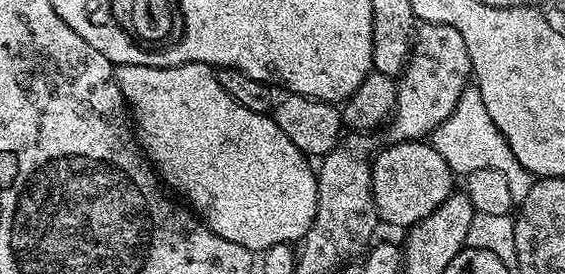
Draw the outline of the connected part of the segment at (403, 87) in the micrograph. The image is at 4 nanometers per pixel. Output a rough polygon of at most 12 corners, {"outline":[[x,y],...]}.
{"outline":[[422,22],[390,143],[425,140],[470,85],[454,26]]}

